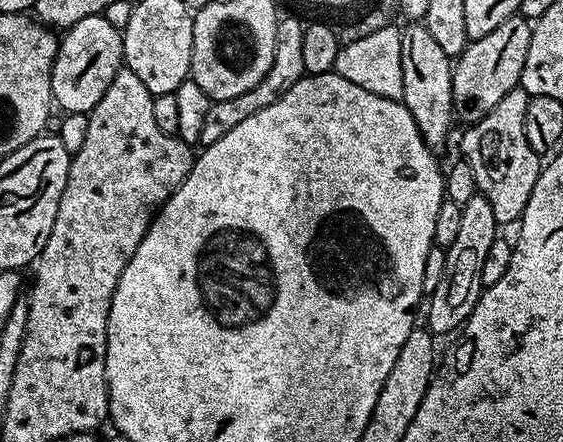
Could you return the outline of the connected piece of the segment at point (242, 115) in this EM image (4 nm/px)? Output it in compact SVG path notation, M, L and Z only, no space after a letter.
M280 17L277 24L277 48L269 72L265 72L265 76L261 80L261 84L257 84L257 88L253 88L249 92L241 92L241 96L233 96L229 100L211 103L201 127L201 136L198 141L200 147L217 144L217 140L221 140L221 136L226 136L231 129L237 128L237 124L241 124L241 120L253 116L253 112L257 112L261 108L269 108L269 104L281 100L281 96L285 96L285 92L289 92L289 88L293 88L293 84L297 84L304 78L307 74L304 25L304 19Z

